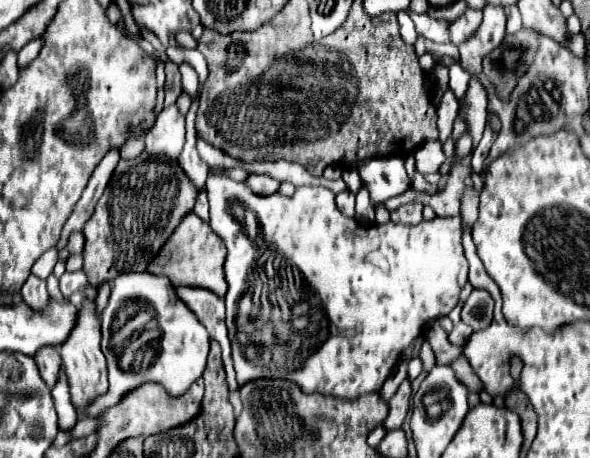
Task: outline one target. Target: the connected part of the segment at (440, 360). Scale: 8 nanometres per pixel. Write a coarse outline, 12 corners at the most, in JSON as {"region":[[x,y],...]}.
{"region":[[437,320],[425,326],[437,364],[461,358],[461,346],[449,344]]}

